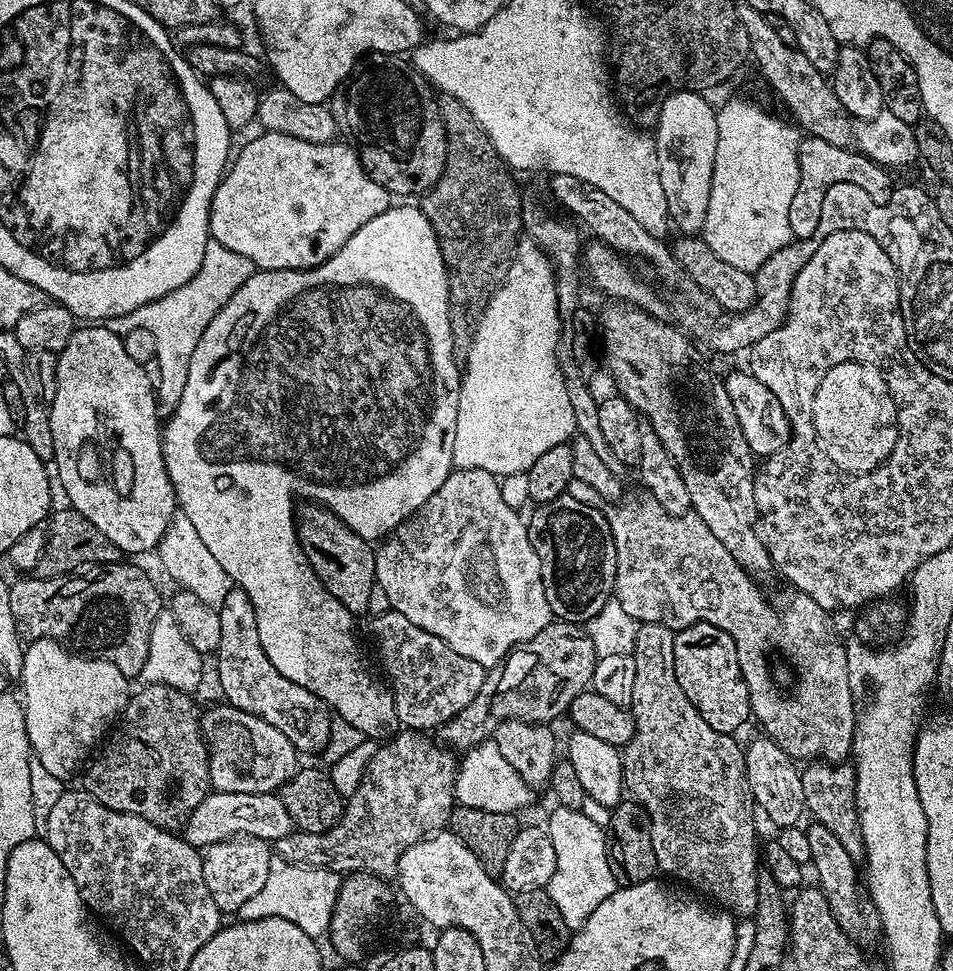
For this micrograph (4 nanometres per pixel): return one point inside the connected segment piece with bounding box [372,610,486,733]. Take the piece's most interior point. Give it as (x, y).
(430, 684)

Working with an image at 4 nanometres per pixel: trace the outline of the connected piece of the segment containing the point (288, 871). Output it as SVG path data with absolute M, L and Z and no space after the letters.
M274 856L270 864L270 873L267 874L266 886L262 886L262 890L258 890L254 898L242 902L238 913L239 919L257 920L277 916L286 918L286 922L294 922L298 930L306 930L310 937L327 937L341 883L342 876L339 872L328 868L311 868Z

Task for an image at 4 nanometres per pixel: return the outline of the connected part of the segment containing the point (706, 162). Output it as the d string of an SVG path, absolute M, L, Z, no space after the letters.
M670 92L660 105L660 115L654 125L654 139L656 141L656 153L658 154L658 166L662 178L662 190L666 194L666 206L668 207L669 221L674 225L675 231L680 234L703 233L703 224L706 222L707 207L710 203L711 179L714 177L714 150L718 150L718 118L714 114L714 104L708 101L707 95L699 92Z

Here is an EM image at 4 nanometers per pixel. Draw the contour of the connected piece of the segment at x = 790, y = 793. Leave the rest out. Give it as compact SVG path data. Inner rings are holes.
M767 734L757 735L744 748L744 765L746 778L752 787L752 799L758 805L759 811L773 824L776 830L794 828L806 816L803 800L801 769L797 761L775 744Z

